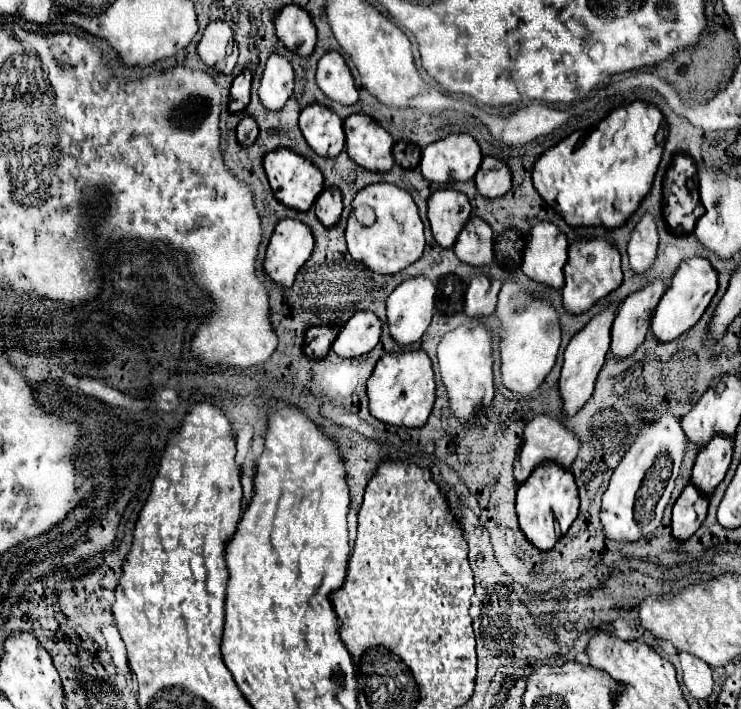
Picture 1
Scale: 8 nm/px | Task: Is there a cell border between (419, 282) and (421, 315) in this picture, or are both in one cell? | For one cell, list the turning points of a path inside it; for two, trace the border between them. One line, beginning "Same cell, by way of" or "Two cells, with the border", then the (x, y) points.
Same cell, by way of (417, 299)

